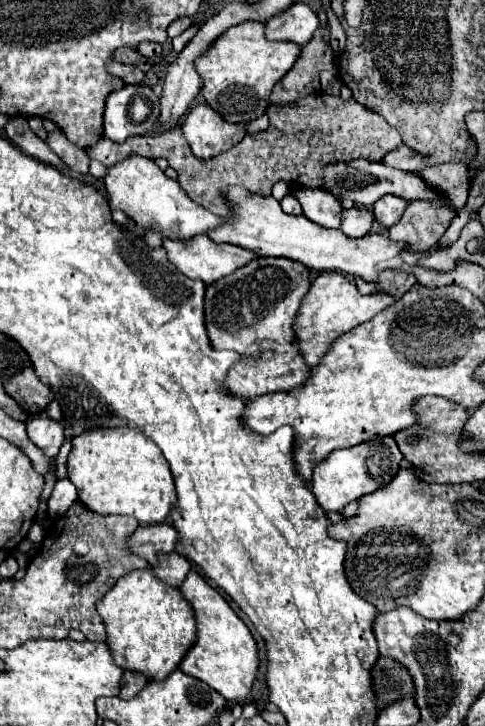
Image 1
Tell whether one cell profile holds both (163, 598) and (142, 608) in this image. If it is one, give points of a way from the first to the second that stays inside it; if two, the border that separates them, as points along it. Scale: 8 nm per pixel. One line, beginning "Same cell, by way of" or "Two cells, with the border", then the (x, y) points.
Same cell, by way of (151, 594)

